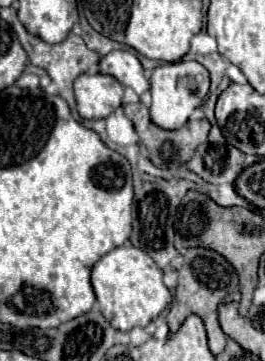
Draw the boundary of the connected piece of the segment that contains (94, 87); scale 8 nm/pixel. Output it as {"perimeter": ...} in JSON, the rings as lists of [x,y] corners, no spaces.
{"perimeter":[[[81,73],[75,79],[77,111],[85,119],[103,119],[113,113],[123,99],[123,85],[103,73]]]}

